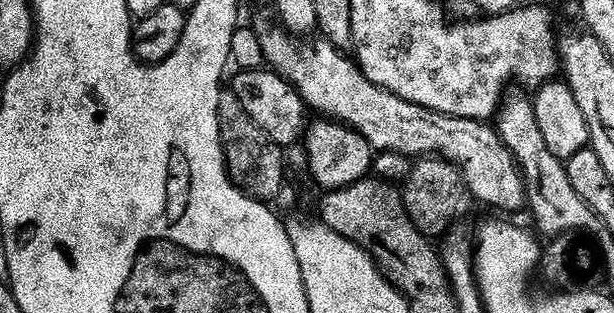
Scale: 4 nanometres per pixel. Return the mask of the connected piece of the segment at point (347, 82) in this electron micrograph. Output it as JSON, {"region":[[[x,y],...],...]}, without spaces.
{"region":[[[278,24],[261,27],[258,35],[260,36],[260,48],[264,48],[266,66],[294,85],[298,89],[300,97],[305,100],[307,107],[313,113],[315,110],[323,119],[352,127],[368,140],[368,144],[376,152],[405,154],[411,160],[418,160],[423,156],[437,156],[439,159],[453,162],[462,172],[469,197],[471,199],[474,197],[476,201],[483,202],[484,205],[491,206],[494,210],[503,210],[506,213],[503,215],[514,216],[510,214],[516,213],[517,210],[525,211],[527,209],[526,185],[522,179],[522,170],[518,167],[514,154],[504,144],[504,140],[500,140],[497,129],[493,125],[482,120],[453,118],[447,114],[429,110],[372,84],[372,80],[368,80],[368,76],[362,74],[361,68],[353,57],[336,49],[333,44],[321,36],[303,41],[301,37],[291,34],[289,30]]]}

